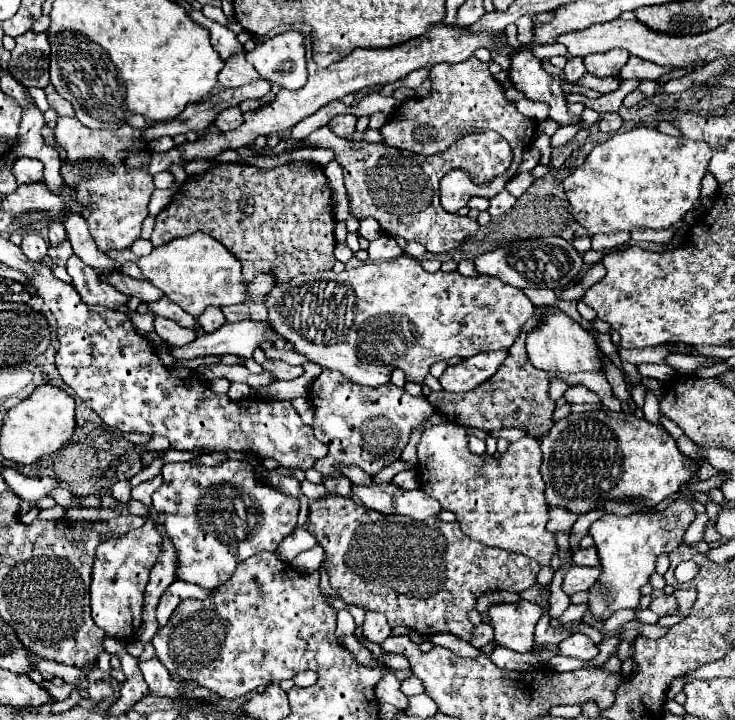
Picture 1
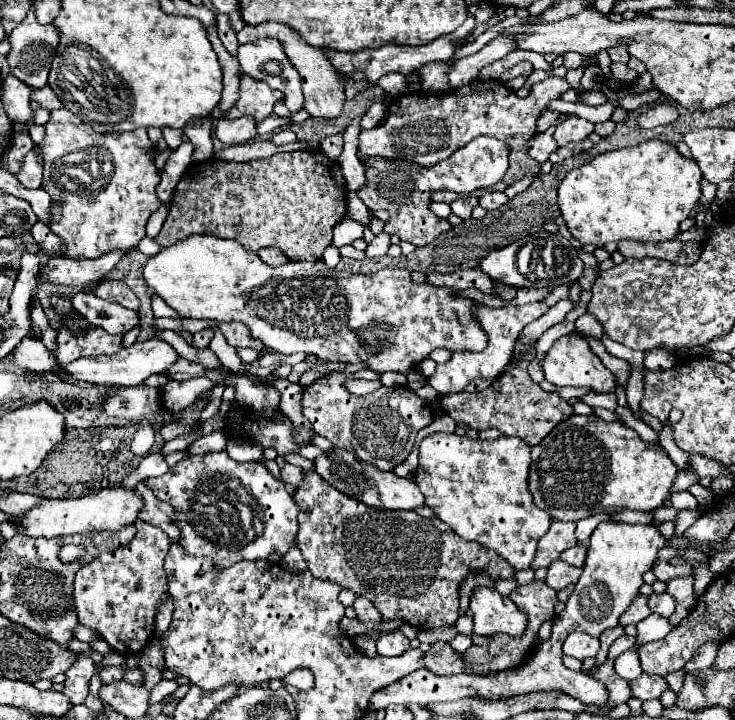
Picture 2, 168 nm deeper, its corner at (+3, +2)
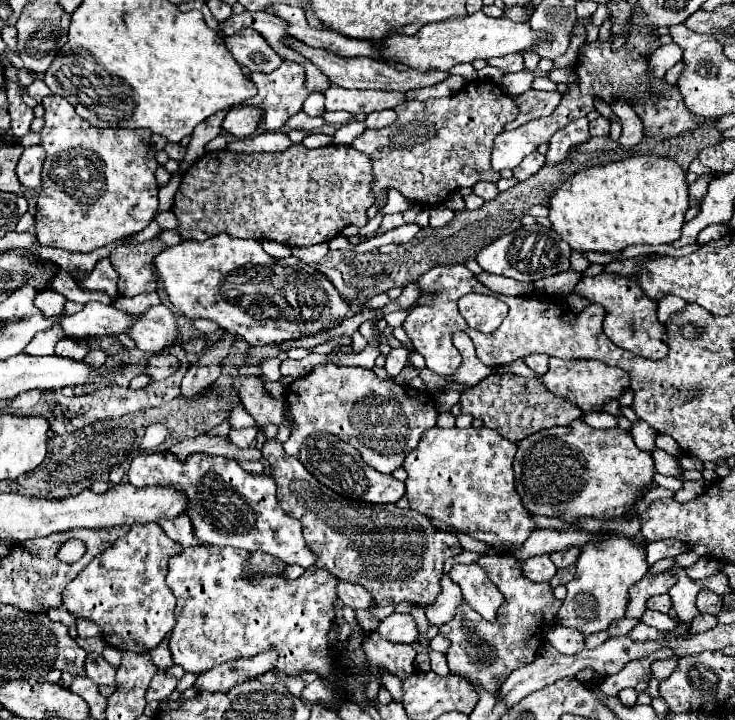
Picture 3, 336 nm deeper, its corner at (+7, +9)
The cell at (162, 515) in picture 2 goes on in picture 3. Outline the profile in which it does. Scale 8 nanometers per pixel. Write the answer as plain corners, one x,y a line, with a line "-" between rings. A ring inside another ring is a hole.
179,515
177,519
169,521
169,519
163,519
159,521
159,525
163,527
163,531
177,543
181,543
183,547
199,547
203,545
201,541
195,539
195,533
193,533
193,525
189,521
187,515

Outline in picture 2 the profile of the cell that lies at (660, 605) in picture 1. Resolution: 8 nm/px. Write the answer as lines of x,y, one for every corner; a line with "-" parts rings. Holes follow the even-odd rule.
667,592
663,594
651,594
649,596
649,608
651,612
663,616
663,618
669,618
673,612
675,612
675,598

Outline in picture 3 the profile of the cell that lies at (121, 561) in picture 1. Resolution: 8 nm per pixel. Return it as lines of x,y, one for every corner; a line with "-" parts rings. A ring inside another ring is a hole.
157,523
133,525
125,537
119,537
113,547
95,557
63,591
63,603
75,617
89,619
103,629
105,643
113,645
119,651
147,653
155,649
175,625
175,597
165,583
167,561
181,553
181,545
165,535

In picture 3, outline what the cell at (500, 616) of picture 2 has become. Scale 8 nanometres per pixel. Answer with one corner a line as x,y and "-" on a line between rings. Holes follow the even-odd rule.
455,565
449,573
451,581
459,585
463,599
487,621
495,621
495,613
503,603
501,591
489,581
487,573
477,565

